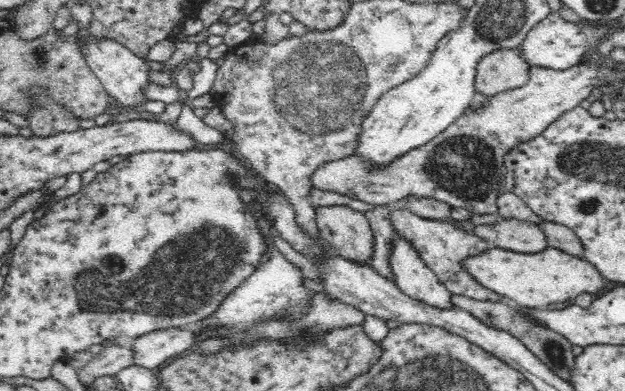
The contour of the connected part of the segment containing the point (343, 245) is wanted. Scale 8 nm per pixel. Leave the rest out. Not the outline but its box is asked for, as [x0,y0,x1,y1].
[315,205,375,264]

